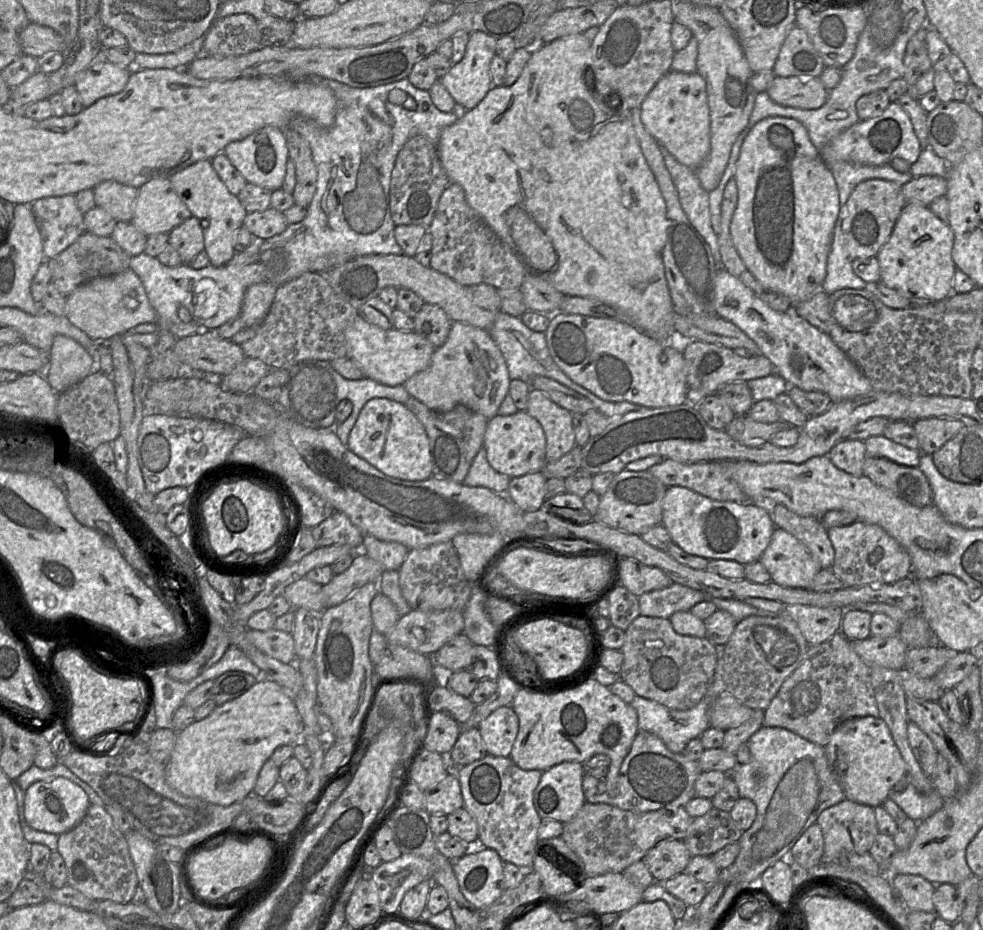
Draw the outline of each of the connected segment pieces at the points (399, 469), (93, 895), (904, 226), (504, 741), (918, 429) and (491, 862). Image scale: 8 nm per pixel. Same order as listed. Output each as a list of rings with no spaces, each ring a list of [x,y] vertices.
[[[387,398],[369,400],[361,409],[346,446],[393,478],[422,481],[432,476],[429,439],[423,425],[405,404]]]
[[[90,804],[83,819],[71,830],[59,835],[57,851],[65,862],[68,885],[90,899],[118,903],[132,901],[138,886],[137,873],[125,835],[116,828],[103,807]]]
[[[907,202],[894,229],[877,254],[880,281],[895,289],[913,303],[940,301],[951,295],[952,279],[957,268],[951,251],[954,233],[948,223],[940,220],[924,204]]]
[[[511,705],[499,707],[479,724],[478,730],[489,755],[509,757],[519,730],[519,719]]]
[[[924,418],[914,421],[912,426],[918,439],[921,454],[932,455],[965,425],[954,419]]]
[[[493,849],[468,851],[453,862],[459,888],[477,910],[485,910],[506,890],[503,864]]]

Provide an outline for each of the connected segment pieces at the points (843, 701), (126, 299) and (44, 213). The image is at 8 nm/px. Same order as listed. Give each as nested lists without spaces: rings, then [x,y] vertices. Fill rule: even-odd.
[[[838,632],[826,642],[810,646],[801,665],[783,682],[764,712],[763,726],[788,729],[806,740],[825,747],[843,722],[866,716],[879,717],[871,683],[870,665]]]
[[[131,268],[116,275],[91,279],[77,287],[66,297],[65,316],[74,326],[85,332],[93,341],[108,341],[114,336],[121,336],[132,331],[138,324],[157,324],[157,314],[149,303],[140,278]]]
[[[75,195],[41,198],[30,207],[41,233],[45,259],[59,255],[85,232],[84,213],[78,208]]]

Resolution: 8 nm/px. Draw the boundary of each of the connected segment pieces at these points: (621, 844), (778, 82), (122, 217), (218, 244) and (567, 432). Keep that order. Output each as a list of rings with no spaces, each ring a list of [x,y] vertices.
[[[585,802],[578,813],[564,824],[561,837],[583,862],[587,876],[623,873],[631,864],[642,860],[658,842],[683,840],[693,819],[685,807],[636,812]]]
[[[775,76],[766,92],[775,103],[800,109],[820,108],[829,93],[819,77],[813,76]]]
[[[107,180],[93,190],[96,206],[107,211],[117,222],[132,221],[138,188]]]
[[[199,160],[170,177],[170,183],[178,197],[187,206],[192,216],[206,220],[204,250],[209,257],[209,264],[220,267],[231,260],[235,254],[233,238],[243,225],[247,214],[238,198],[231,194],[220,180],[210,160]]]
[[[530,388],[526,412],[536,419],[544,430],[546,436],[546,462],[560,459],[576,446],[572,413],[554,403],[544,392]]]

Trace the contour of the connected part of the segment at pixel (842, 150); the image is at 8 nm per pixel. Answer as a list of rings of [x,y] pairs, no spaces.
[[[890,102],[881,115],[859,120],[832,138],[821,155],[828,166],[829,163],[837,162],[880,166],[890,164],[894,158],[902,158],[912,165],[918,159],[921,150],[909,115],[897,102]]]

